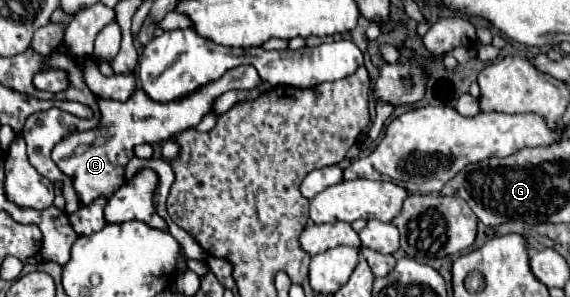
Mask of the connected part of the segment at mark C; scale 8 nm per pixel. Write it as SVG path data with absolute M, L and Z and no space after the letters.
M247 64L227 70L219 80L205 84L203 88L195 90L191 96L183 96L183 100L173 100L171 104L155 104L155 100L151 100L141 88L135 88L135 92L125 102L97 98L97 104L101 106L101 114L103 114L101 126L89 132L75 132L63 138L53 148L51 158L65 176L71 176L81 206L95 202L99 196L111 198L125 184L123 172L127 162L133 158L133 148L137 144L155 144L175 138L179 132L187 128L195 128L201 122L201 118L211 110L213 100L219 98L223 92L255 90L259 84L261 78L257 70L251 64Z

